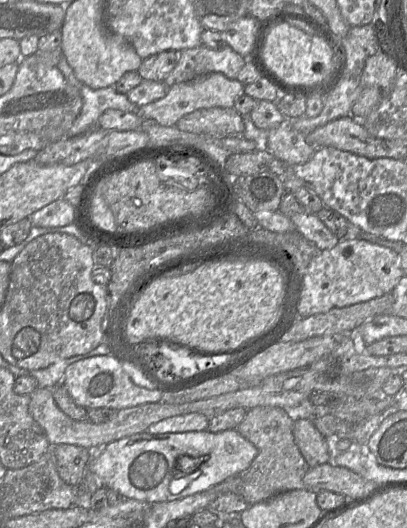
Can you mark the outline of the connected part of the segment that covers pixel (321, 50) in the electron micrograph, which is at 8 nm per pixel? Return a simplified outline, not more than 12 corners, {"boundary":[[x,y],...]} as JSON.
{"boundary":[[289,23],[263,32],[261,63],[286,84],[333,71],[319,35]]}

